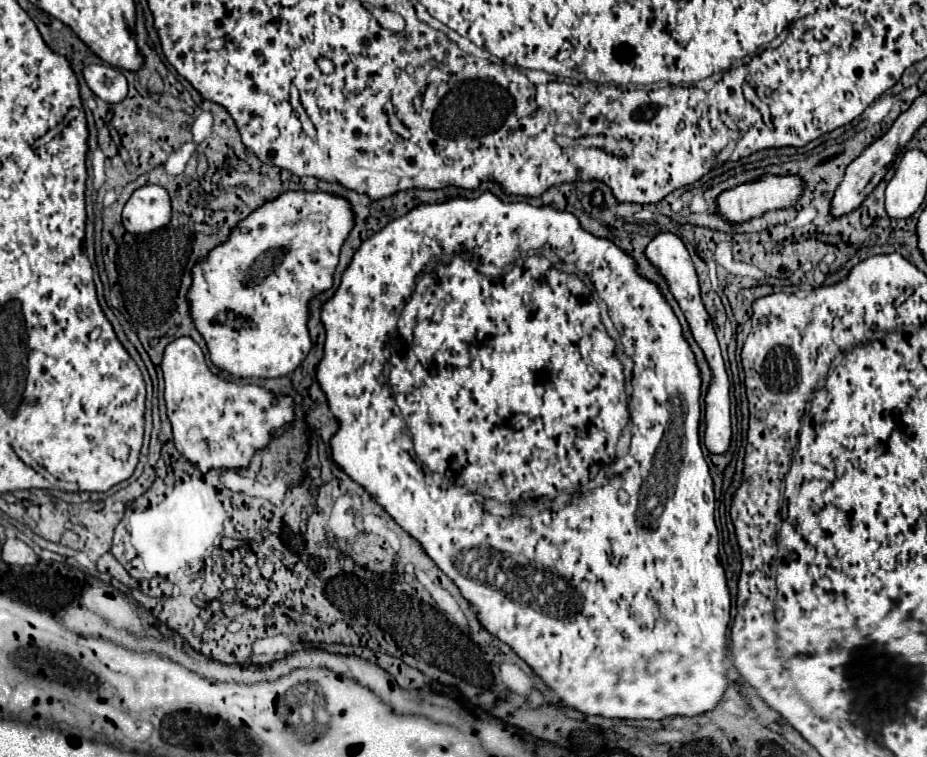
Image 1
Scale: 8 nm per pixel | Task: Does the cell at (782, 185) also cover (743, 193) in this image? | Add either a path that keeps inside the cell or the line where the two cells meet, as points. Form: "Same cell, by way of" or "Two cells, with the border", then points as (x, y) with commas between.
Same cell, by way of (764, 191)

